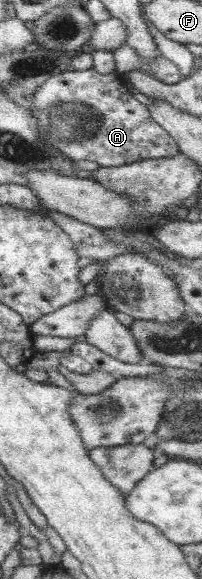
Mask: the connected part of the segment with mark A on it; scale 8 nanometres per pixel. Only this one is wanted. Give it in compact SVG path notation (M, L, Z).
M92 67L47 77L34 93L33 105L29 110L37 118L37 136L75 162L87 159L103 167L117 167L179 153L177 142L154 121L148 107L133 97L115 71L104 75Z

